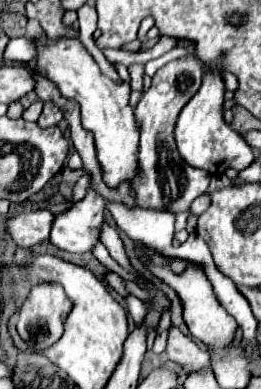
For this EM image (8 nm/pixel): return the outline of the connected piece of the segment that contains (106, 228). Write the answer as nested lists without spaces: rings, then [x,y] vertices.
[[[103,221],[103,229],[101,229],[101,243],[109,249],[109,255],[123,267],[123,269],[127,269],[127,271],[131,271],[133,275],[139,275],[139,273],[135,273],[135,269],[131,267],[131,263],[129,263],[129,259],[125,257],[125,251],[123,251],[123,243],[121,243],[121,239],[119,239],[119,233],[117,233],[117,229],[113,229],[107,221]]]

